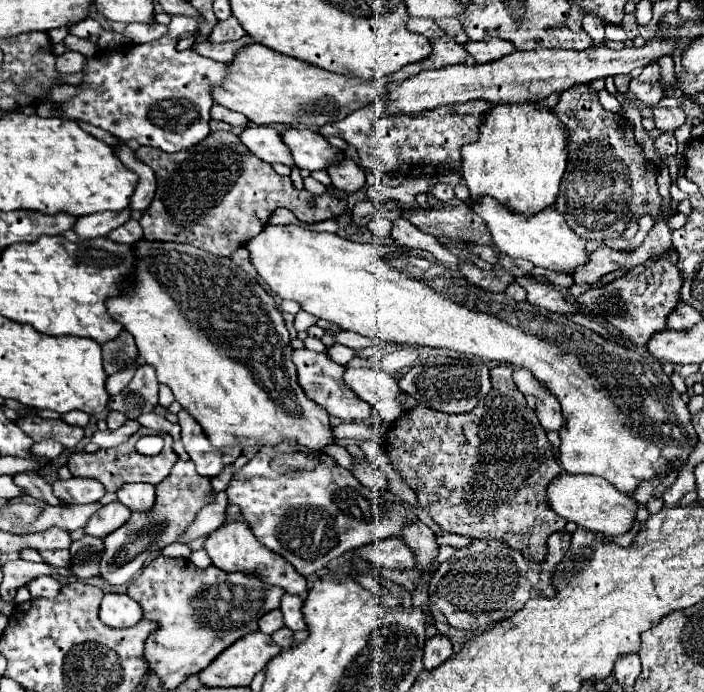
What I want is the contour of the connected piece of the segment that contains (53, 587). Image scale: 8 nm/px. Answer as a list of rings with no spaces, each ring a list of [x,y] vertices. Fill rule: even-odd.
[[[38,576],[26,584],[32,598],[54,598],[60,592],[60,582],[54,576]]]

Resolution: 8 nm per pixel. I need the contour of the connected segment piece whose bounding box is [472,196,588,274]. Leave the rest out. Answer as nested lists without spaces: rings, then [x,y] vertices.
[[[486,196],[486,198],[478,200],[472,206],[472,210],[486,222],[498,250],[508,254],[510,258],[524,258],[524,260],[530,260],[538,268],[548,268],[548,270],[562,272],[562,274],[574,274],[576,268],[586,266],[586,262],[588,262],[588,254],[584,250],[584,240],[568,228],[564,216],[560,212],[556,212],[552,206],[542,210],[540,214],[524,218],[524,216],[518,216],[518,214],[502,208],[502,204],[498,204],[494,198]]]

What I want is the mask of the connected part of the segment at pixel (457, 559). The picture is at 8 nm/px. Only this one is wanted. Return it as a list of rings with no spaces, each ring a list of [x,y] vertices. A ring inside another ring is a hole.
[[[554,532],[548,538],[548,556],[542,564],[526,560],[518,550],[500,540],[472,540],[470,546],[460,548],[450,560],[442,562],[430,578],[430,614],[438,634],[450,638],[454,654],[458,654],[464,642],[510,618],[530,598],[554,596],[556,590],[550,582],[556,564],[562,562],[568,550],[568,532]]]

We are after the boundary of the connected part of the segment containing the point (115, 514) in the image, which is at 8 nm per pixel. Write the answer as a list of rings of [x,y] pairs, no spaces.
[[[112,502],[102,506],[102,510],[98,510],[90,522],[86,524],[84,532],[94,536],[94,538],[106,538],[110,532],[118,530],[122,524],[126,524],[130,520],[130,510],[126,506],[122,506],[120,502]]]

